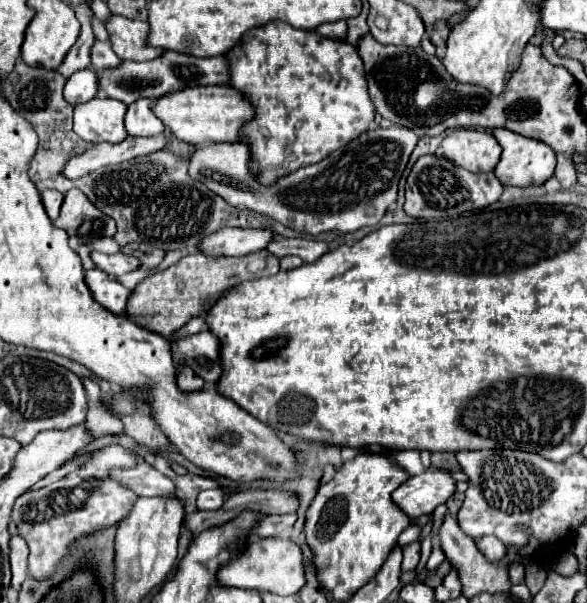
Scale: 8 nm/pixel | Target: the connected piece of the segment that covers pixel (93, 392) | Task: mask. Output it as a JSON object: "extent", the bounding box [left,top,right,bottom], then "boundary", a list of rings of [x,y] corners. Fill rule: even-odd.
{"extent":[83,379,123,437],"boundary":[[[83,379],[83,385],[87,389],[87,403],[89,403],[89,413],[85,419],[87,429],[91,431],[93,437],[103,437],[103,435],[111,435],[111,433],[121,433],[123,431],[123,423],[121,419],[117,419],[109,409],[103,409],[101,403],[101,389],[97,379]]]}

